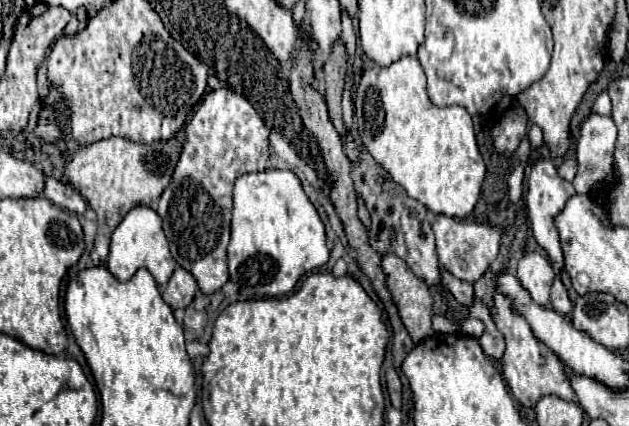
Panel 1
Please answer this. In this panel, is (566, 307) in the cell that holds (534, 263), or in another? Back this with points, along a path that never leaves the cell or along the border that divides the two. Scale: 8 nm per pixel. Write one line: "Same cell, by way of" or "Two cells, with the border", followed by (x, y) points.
Two cells, with the border (550, 306), (551, 286), (553, 285), (553, 282), (555, 281), (555, 278), (558, 275)

